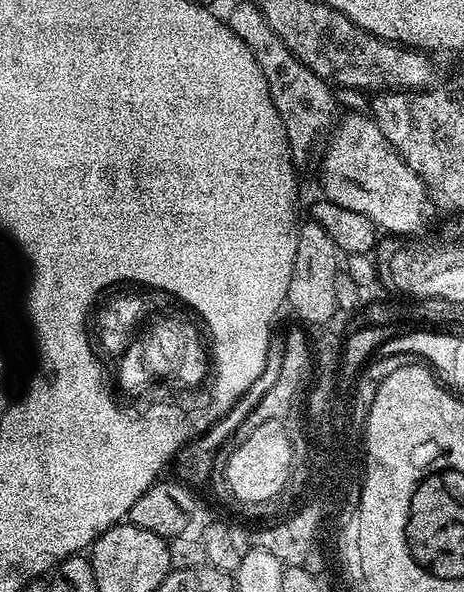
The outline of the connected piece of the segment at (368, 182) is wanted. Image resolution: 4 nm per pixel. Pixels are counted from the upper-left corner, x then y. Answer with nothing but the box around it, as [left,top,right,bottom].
[322,114,432,236]

